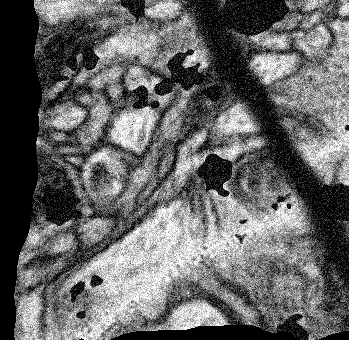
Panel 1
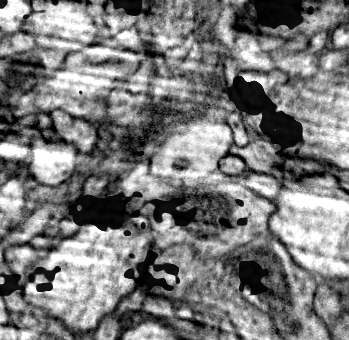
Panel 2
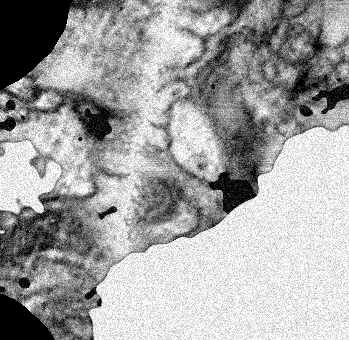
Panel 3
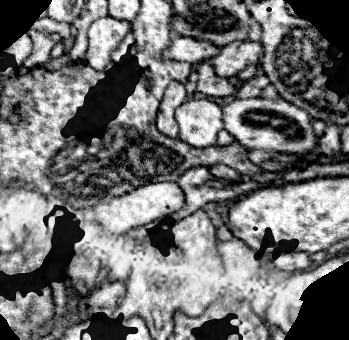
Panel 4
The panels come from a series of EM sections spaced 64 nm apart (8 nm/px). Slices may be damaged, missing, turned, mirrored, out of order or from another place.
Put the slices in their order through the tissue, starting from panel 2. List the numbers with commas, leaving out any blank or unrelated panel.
2, 3, 1, 4

